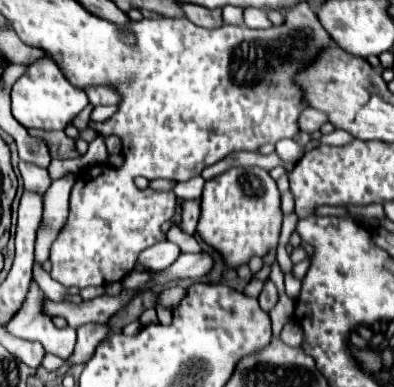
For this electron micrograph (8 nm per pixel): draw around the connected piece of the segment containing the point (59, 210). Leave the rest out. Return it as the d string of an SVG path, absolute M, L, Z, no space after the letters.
M66 174L64 178L54 180L44 194L42 224L36 232L36 260L40 264L48 260L50 246L68 218L68 196L70 196L72 184L74 184L74 174Z

